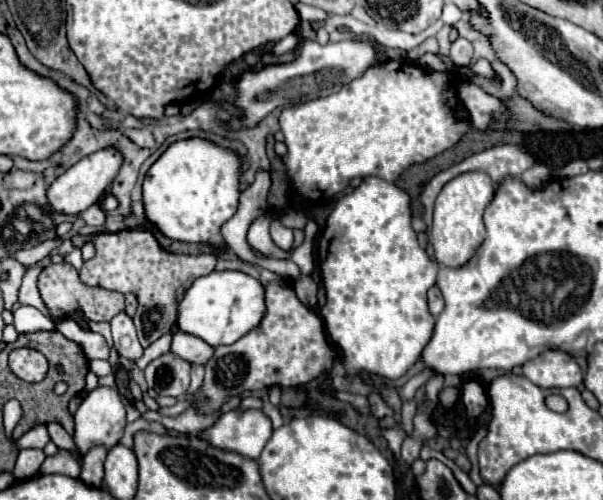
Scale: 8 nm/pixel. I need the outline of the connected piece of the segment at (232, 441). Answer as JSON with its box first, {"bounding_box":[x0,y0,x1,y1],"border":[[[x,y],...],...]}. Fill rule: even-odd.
{"bounding_box":[178,409,272,459],"border":[[[258,409],[228,411],[222,413],[208,429],[204,429],[198,435],[190,435],[190,433],[178,433],[178,435],[190,439],[198,437],[210,443],[210,447],[214,449],[234,451],[244,457],[258,459],[272,435],[272,423]]]}

